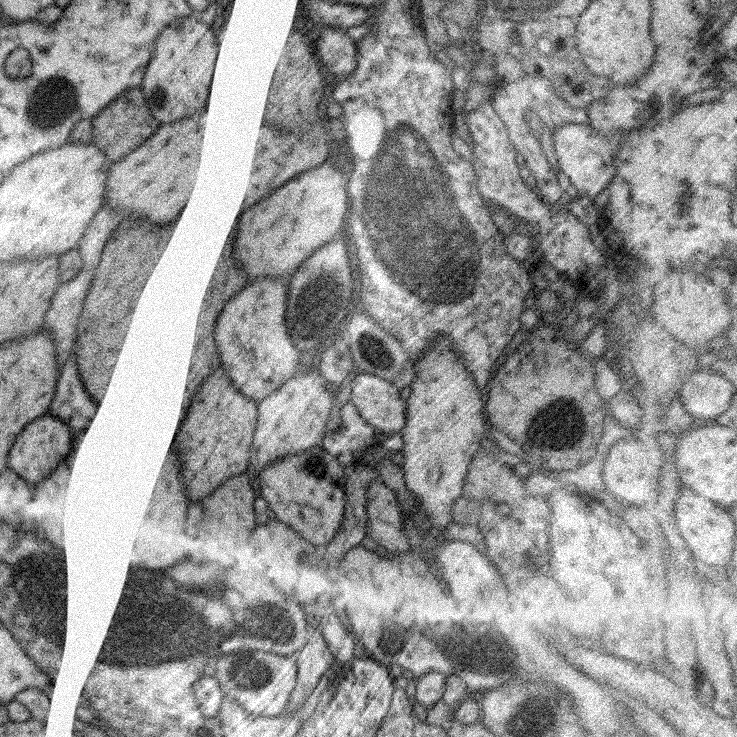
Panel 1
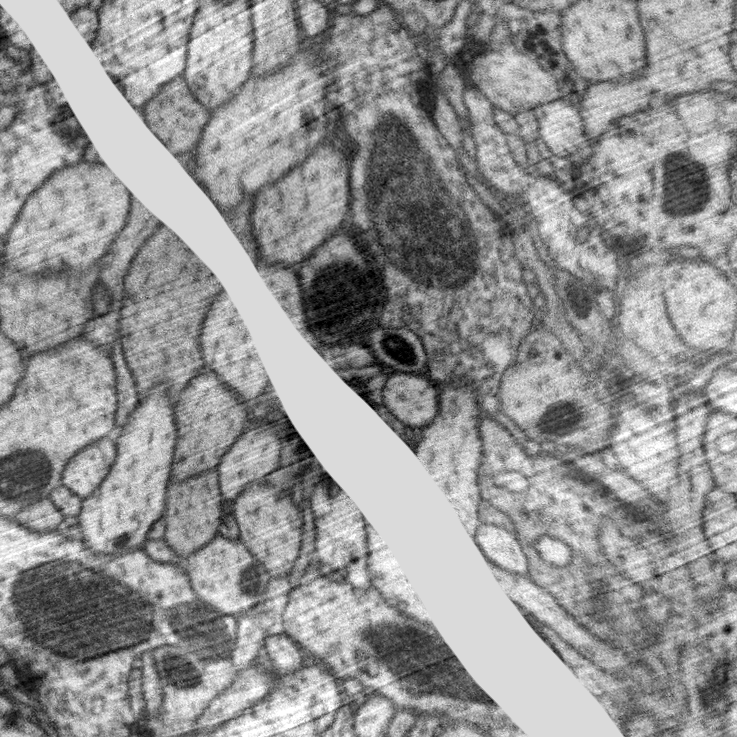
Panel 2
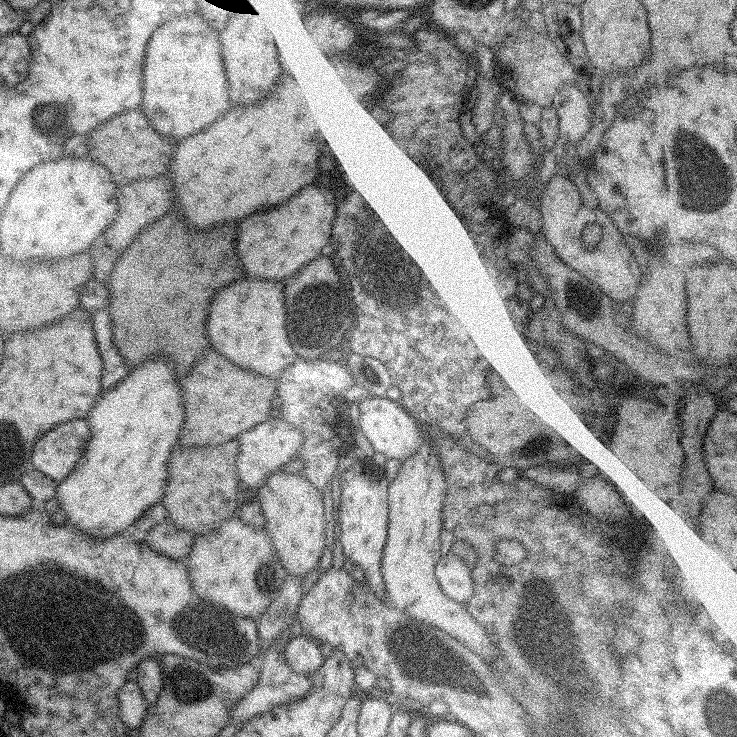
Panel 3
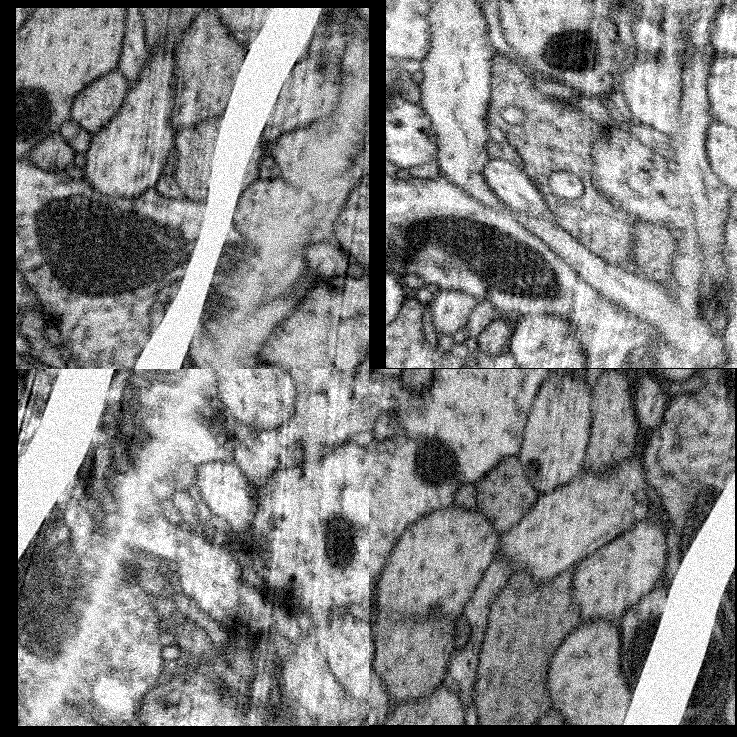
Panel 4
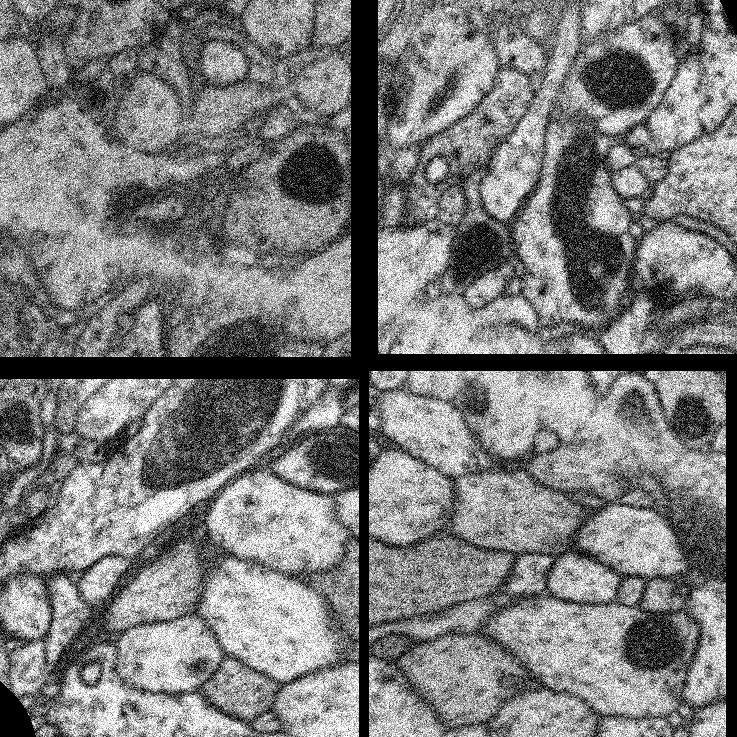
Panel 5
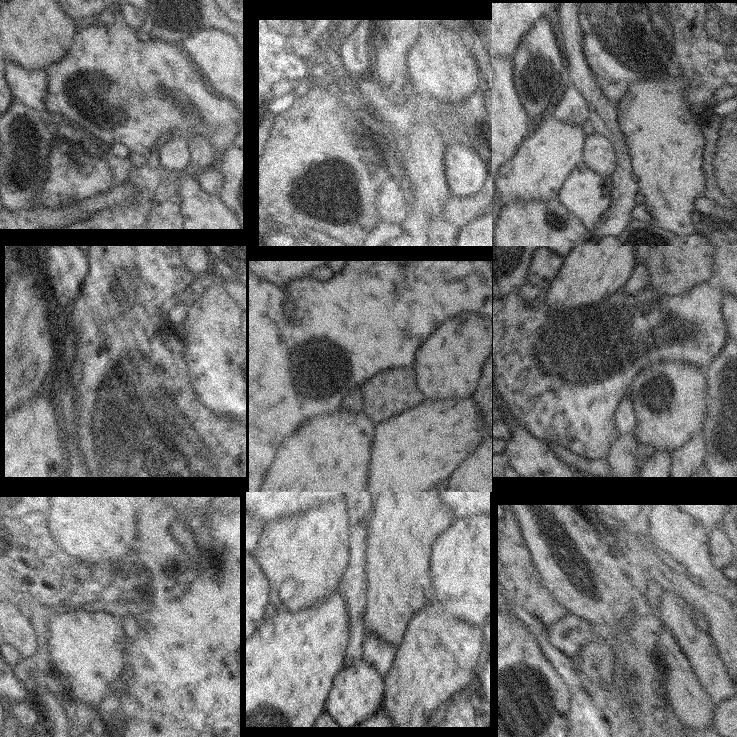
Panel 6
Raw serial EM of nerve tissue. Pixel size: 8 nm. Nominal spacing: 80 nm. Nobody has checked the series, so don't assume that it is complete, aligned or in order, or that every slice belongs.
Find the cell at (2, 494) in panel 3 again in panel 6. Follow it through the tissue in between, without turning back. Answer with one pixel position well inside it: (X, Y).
(544, 268)

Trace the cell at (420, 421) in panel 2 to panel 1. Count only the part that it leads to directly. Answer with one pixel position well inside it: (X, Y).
(378, 401)

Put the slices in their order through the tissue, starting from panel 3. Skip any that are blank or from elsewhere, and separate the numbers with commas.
3, 2, 4, 1, 5, 6

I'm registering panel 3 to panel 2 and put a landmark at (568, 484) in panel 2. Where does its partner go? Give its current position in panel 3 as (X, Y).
(542, 510)

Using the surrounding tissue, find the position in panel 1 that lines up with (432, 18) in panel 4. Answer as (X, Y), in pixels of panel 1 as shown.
(418, 399)

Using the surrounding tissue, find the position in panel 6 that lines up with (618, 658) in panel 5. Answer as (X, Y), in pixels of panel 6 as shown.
(270, 688)

